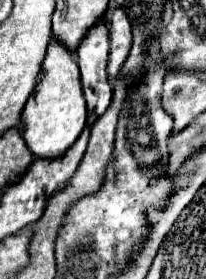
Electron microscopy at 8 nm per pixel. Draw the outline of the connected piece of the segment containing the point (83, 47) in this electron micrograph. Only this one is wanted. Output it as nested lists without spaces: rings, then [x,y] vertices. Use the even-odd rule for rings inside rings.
[[[104,18],[86,32],[86,38],[82,38],[76,48],[76,60],[82,72],[82,86],[88,104],[88,124],[94,124],[112,100],[112,86],[106,76],[108,28]]]

